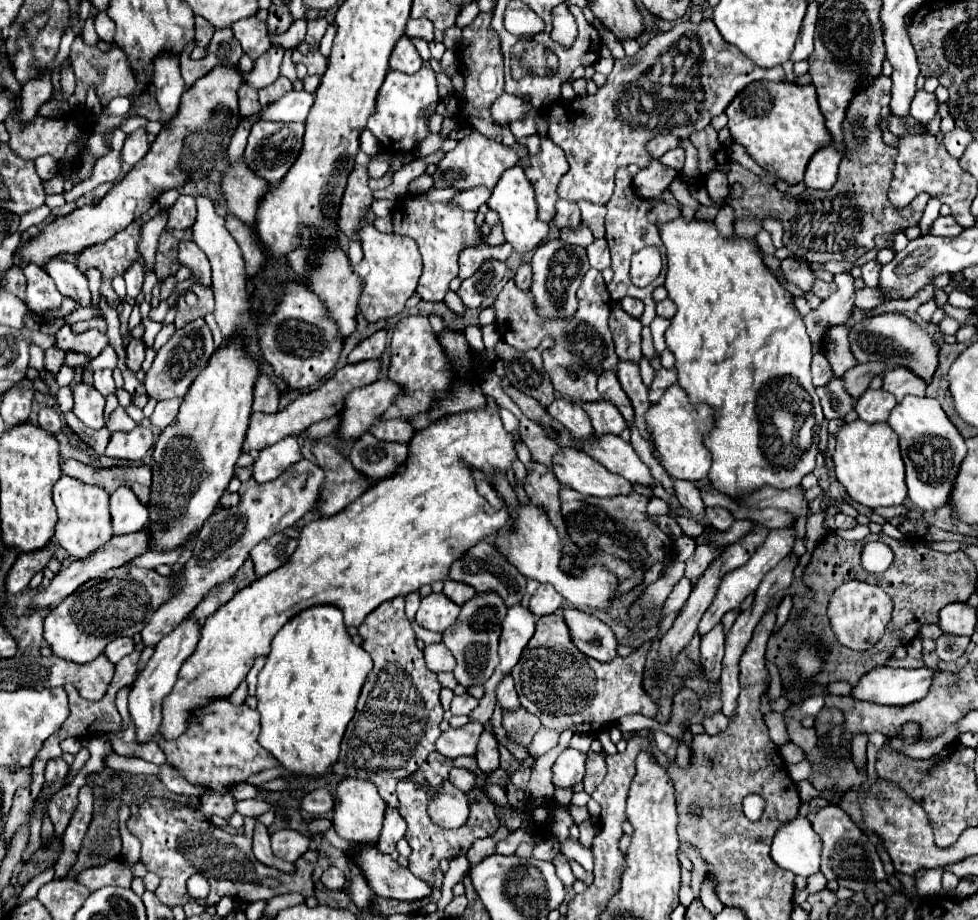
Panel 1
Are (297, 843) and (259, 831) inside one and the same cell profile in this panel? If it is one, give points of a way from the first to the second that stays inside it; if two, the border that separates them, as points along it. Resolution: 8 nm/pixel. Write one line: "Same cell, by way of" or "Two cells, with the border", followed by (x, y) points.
Two cells, with the border (271, 835), (271, 847), (274, 851), (274, 854), (277, 855), (278, 858), (282, 858), (282, 860), (287, 860), (288, 862), (295, 863)

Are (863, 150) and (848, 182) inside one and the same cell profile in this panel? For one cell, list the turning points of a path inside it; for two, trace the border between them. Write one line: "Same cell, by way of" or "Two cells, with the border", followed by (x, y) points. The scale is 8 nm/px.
Same cell, by way of (856, 164)

